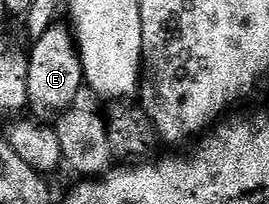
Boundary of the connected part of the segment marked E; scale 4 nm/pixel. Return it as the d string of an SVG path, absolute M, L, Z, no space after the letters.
M53 24L35 39L32 52L27 55L29 64L28 103L40 114L56 114L59 110L75 107L80 89L85 89L84 69L73 31L67 25Z

